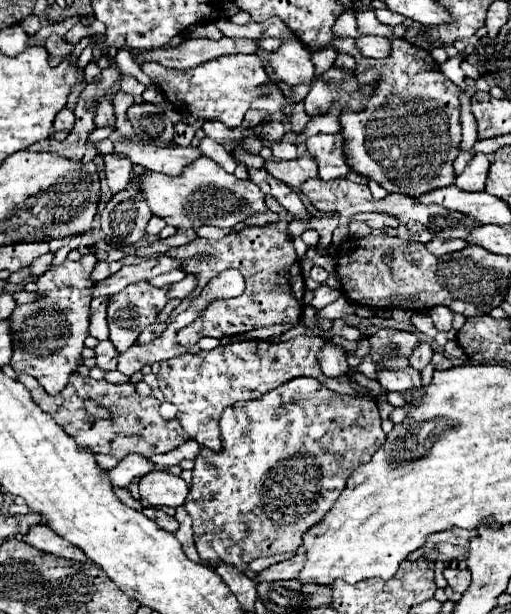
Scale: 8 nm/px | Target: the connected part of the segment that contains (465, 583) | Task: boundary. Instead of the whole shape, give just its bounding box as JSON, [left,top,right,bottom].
[443,569,471,593]

